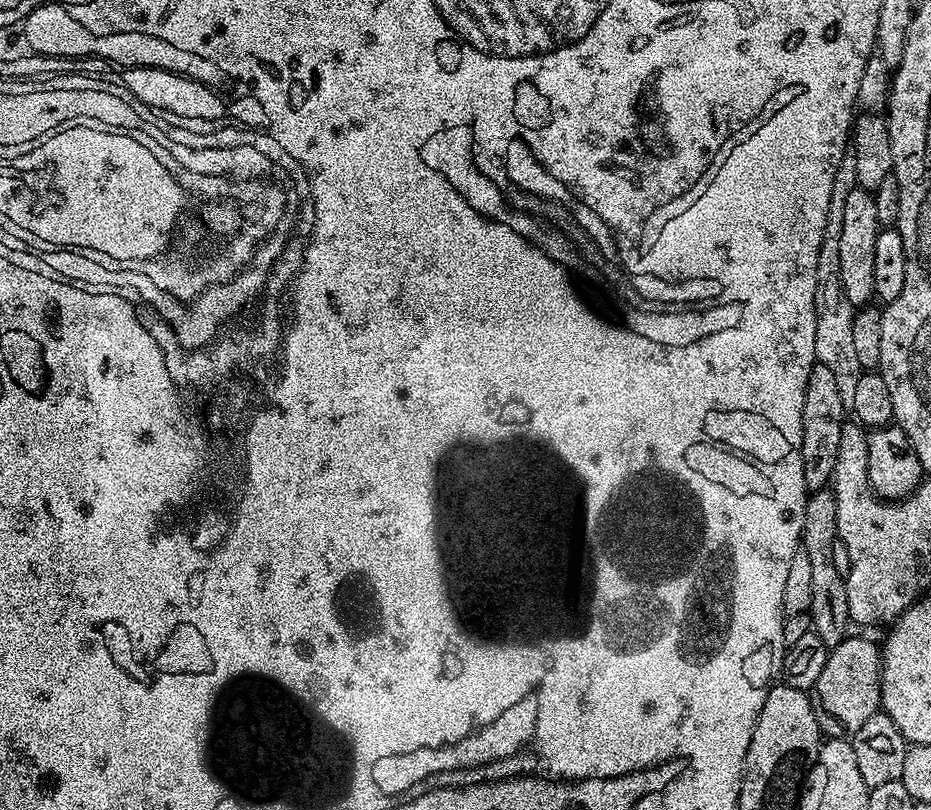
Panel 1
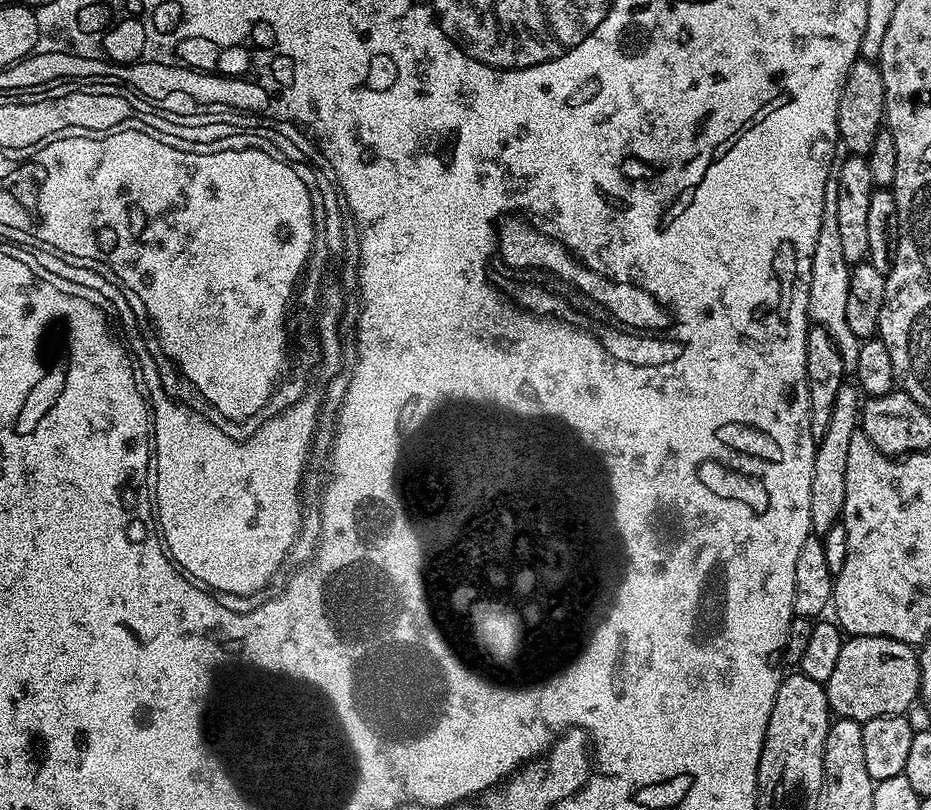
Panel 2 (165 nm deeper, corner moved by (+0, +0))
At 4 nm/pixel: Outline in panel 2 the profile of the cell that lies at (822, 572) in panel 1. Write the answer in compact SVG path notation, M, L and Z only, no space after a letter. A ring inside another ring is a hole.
M846 382L834 398L834 410L830 410L830 422L818 438L814 454L814 478L810 478L810 518L812 531L823 534L843 517L846 502L846 462L848 461L850 438L858 431L862 411L862 393L855 383Z

